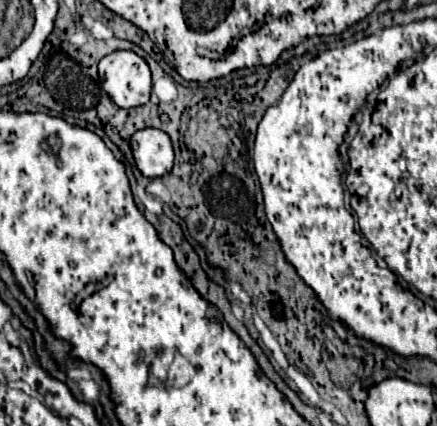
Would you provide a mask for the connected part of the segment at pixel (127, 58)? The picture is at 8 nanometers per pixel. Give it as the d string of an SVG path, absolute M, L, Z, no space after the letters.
M116 50L98 64L100 84L120 108L146 104L152 90L150 68L146 60L130 50Z

